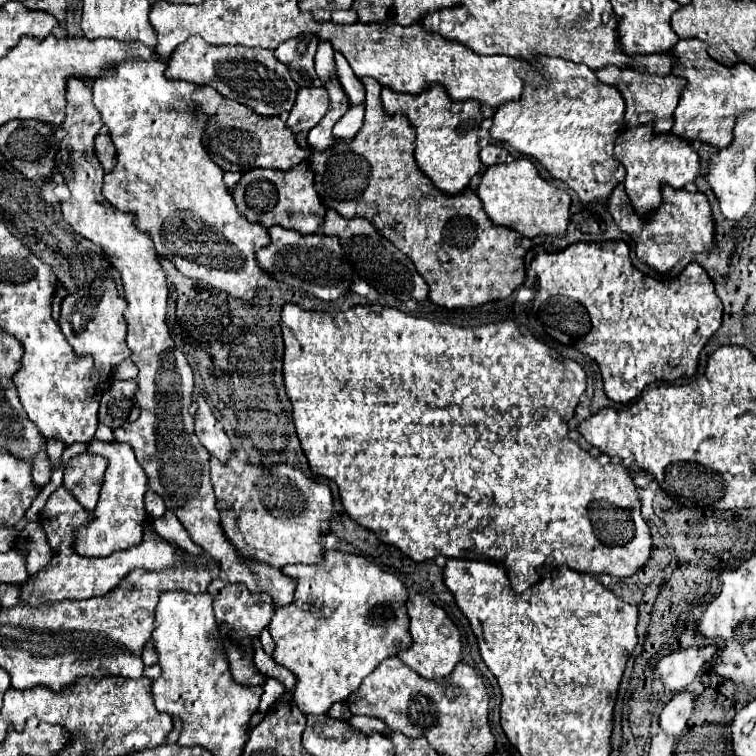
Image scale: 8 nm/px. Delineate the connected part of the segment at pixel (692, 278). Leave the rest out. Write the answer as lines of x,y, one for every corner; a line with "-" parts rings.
603,241
603,243
573,243
569,245
567,249
563,251
555,251
555,253
537,253
531,261
531,271
537,275
537,283
539,283
539,289
537,289
537,299
533,301
533,309
535,313
543,319
545,325
553,327
553,329
559,329
563,331
569,339
571,339
571,345
575,349
579,349
581,353
587,353
589,357
593,357
597,363
599,363
599,369
603,373
603,383
605,383
605,393
611,401
615,403
629,403
633,401
649,383
653,381
677,381
677,379
689,379
695,371
697,371
697,365
699,365
699,355
703,351
703,347
707,345
707,341
711,339
711,335
721,327
721,317
723,317
723,305
715,293
715,287
713,287
713,281
709,279
707,271
699,265
699,263
689,263
683,273
679,277
673,277
673,279
653,279
641,271
635,269
635,265
631,263
631,257
629,257
631,249
625,241

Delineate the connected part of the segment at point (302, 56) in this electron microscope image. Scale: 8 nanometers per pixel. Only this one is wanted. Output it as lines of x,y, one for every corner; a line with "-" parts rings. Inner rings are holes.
305,33
303,37
285,41
275,49
275,57
291,69
293,81
299,87
305,87
305,85
321,87
323,85
323,81
317,77
315,67
313,67
317,43
319,39
313,33

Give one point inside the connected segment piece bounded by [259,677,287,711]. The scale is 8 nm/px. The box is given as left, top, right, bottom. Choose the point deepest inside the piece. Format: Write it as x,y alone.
273,689

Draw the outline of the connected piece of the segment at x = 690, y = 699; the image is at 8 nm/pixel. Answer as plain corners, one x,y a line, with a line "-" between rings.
679,691
673,695
673,699
665,705
661,713
661,729
669,735
681,735
687,727
687,721
695,709
695,699
699,695
693,691

